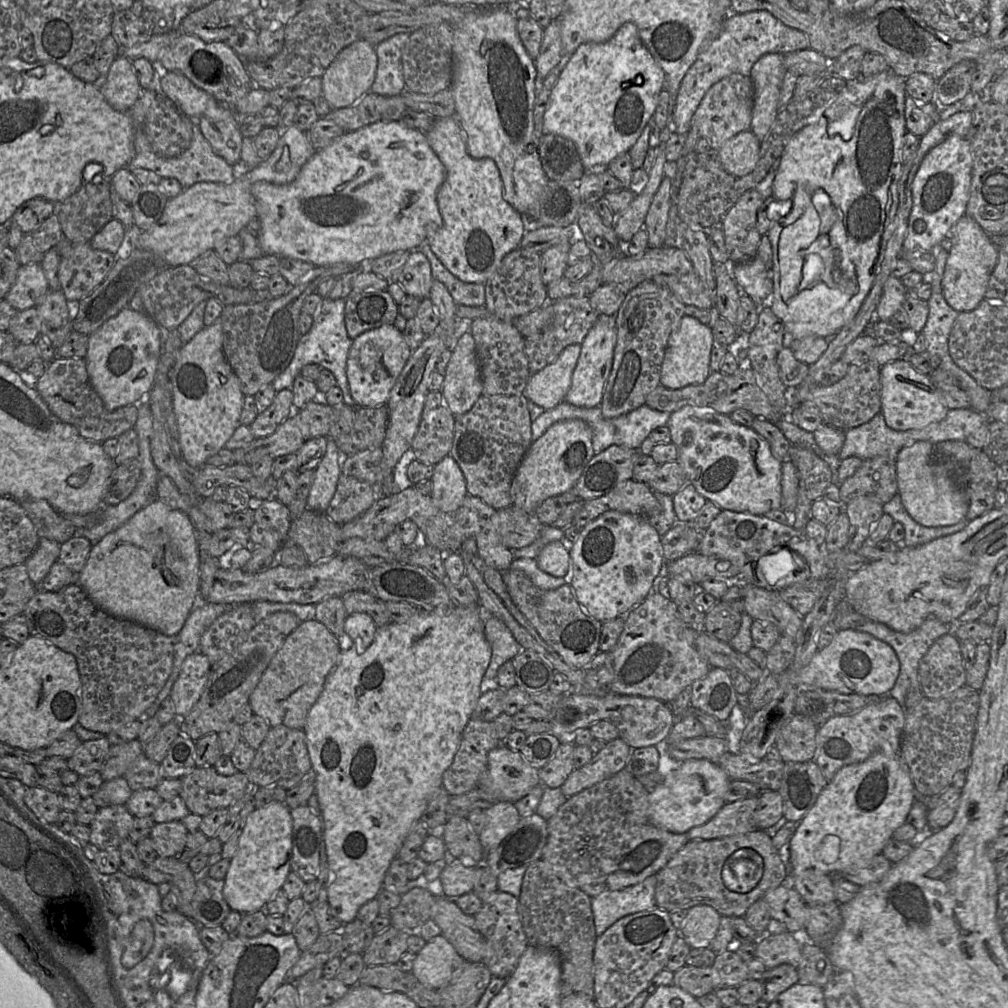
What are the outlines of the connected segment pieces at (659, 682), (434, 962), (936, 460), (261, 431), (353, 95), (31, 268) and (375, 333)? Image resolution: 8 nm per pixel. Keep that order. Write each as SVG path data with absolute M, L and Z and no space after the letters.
M652 591L630 613L618 642L611 652L614 679L608 689L615 694L655 698L664 703L671 703L683 690L691 688L695 681L704 678L711 670L709 664L700 657L694 647L695 637L696 631L681 619L676 604L659 592Z
M438 935L419 951L411 973L425 987L441 990L463 961L454 946L444 936Z
M943 441L933 445L932 463L942 475L952 478L965 490L969 499L966 519L974 520L994 509L995 494L1001 485L998 482L998 465L982 449L971 447L966 441Z
M291 389L276 392L271 405L249 425L254 439L266 437L293 414L293 393Z
M357 40L345 47L322 75L322 95L333 109L349 107L370 92L377 70L375 46L366 40Z
M39 263L21 265L16 280L5 299L18 311L36 307L50 291L45 272Z
M384 324L353 339L346 371L350 393L357 407L387 405L390 392L412 352L403 332L394 324Z

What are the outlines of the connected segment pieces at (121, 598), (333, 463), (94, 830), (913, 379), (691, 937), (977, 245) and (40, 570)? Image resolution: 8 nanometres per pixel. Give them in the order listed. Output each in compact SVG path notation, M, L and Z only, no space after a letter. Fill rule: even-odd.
M153 499L127 522L95 544L78 574L78 584L109 615L136 622L166 636L178 635L194 609L199 592L199 545L189 516Z
M328 437L326 453L315 469L307 499L307 509L325 512L333 498L342 474L343 456L336 442Z
M126 805L99 808L90 824L90 844L100 850L119 848L129 838L134 818Z
M896 360L882 366L881 382L881 412L886 425L897 431L920 430L932 423L942 421L949 410L941 392L931 382L929 375L917 371L906 360Z
M697 905L686 911L680 936L693 949L709 948L714 940L721 915L711 906Z
M964 214L950 230L949 250L941 288L948 305L957 312L975 309L985 299L990 275L997 263L998 252L992 237L970 216Z
M40 538L32 555L25 562L29 578L40 586L49 573L51 566L58 560L61 544L46 538Z

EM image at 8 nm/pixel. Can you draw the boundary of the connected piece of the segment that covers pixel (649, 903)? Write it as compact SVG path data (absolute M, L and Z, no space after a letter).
M651 875L634 886L591 897L596 936L625 916L656 908L656 884L656 875Z

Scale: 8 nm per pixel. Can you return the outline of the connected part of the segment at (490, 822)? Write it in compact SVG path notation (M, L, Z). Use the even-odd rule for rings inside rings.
M496 802L484 811L485 826L478 835L485 853L496 849L521 819L511 802Z

